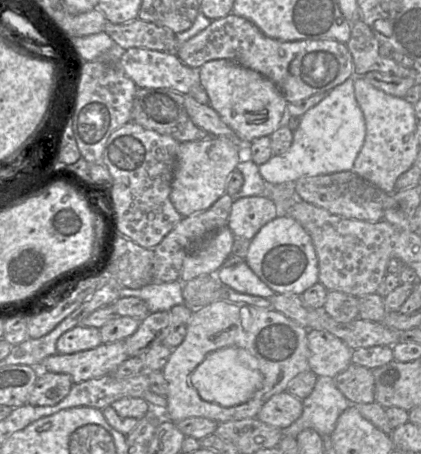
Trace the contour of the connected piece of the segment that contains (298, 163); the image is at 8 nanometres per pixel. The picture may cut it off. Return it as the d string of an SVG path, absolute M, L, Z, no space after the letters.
M358 76L349 77L334 87L323 100L301 116L300 124L293 132L293 142L286 152L273 155L267 162L259 165L259 172L268 185L294 184L302 176L325 175L353 169L366 138L365 117L355 97L355 77Z

